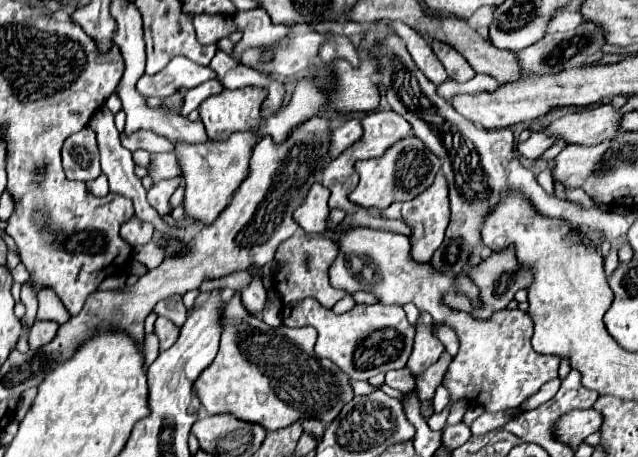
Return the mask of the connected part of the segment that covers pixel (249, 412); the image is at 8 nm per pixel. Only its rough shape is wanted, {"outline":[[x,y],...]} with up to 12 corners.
{"outline":[[240,293],[194,387],[208,415],[274,431],[332,421],[350,379],[312,327],[270,327]]}

